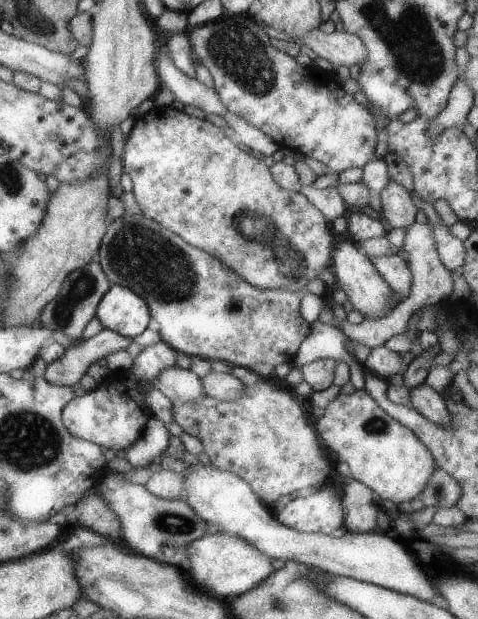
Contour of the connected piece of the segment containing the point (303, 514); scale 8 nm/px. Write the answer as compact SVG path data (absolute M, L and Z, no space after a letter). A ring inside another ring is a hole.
M324 483L308 497L294 497L274 516L278 523L297 532L330 536L334 529L343 525L344 512L341 495L338 496L334 488Z

